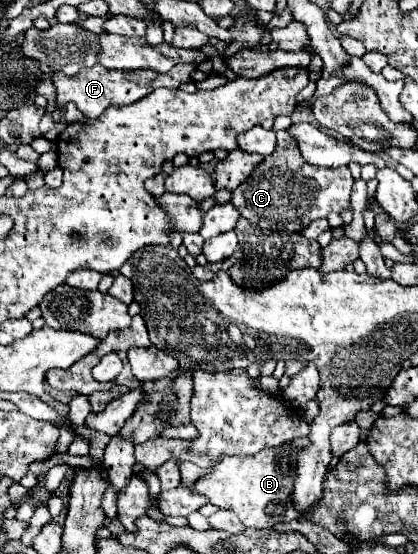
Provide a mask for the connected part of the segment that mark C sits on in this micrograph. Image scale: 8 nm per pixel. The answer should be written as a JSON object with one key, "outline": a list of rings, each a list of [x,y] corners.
{"outline":[[[279,130],[277,148],[241,186],[233,190],[231,204],[243,218],[247,218],[255,226],[301,232],[309,222],[327,218],[329,212],[343,212],[345,208],[349,208],[351,188],[353,176],[349,168],[325,170],[307,164],[289,130]]]}

